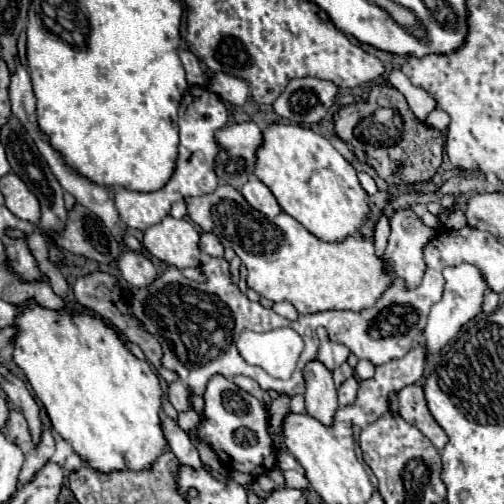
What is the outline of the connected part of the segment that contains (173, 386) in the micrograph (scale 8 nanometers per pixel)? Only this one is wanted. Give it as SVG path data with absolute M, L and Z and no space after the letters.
M173 380L169 384L169 402L175 406L175 410L187 410L189 408L189 400L187 400L187 388L183 386L181 380Z

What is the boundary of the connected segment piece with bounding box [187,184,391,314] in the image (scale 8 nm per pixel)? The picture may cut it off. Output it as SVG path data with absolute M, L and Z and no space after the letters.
M227 184L211 194L187 200L187 216L203 230L221 238L223 246L231 246L247 266L247 286L273 302L289 300L299 314L321 310L361 312L373 308L391 284L385 260L375 254L371 236L347 236L341 242L325 242L305 230L289 214L281 212L271 220L253 210L245 198Z

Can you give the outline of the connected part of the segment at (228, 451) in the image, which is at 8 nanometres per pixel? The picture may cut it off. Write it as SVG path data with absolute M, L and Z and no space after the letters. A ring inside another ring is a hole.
M215 374L205 388L203 394L205 410L199 426L191 432L195 438L205 442L213 452L217 452L219 460L227 470L245 472L251 476L263 476L275 466L275 448L267 434L267 412L259 404L259 400L245 390L241 390L233 380ZM245 434L253 434L255 438L245 438Z

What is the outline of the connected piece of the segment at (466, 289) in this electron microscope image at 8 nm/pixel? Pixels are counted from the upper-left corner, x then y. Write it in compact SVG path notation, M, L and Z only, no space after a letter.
M463 262L463 264L457 264L457 266L445 268L443 276L447 280L445 290L443 290L443 298L431 308L429 322L427 322L425 332L423 332L427 354L439 352L461 330L461 326L465 326L469 320L473 320L481 312L483 296L487 292L487 280L485 280L483 272L473 264Z

